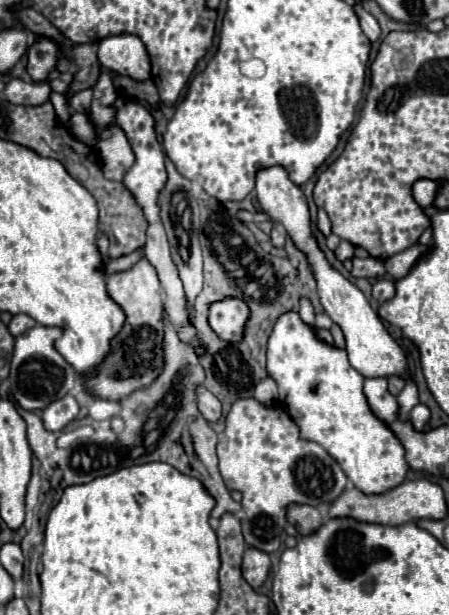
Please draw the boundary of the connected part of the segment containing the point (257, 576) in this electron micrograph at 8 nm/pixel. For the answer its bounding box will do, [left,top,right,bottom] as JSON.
[243,547,271,589]

